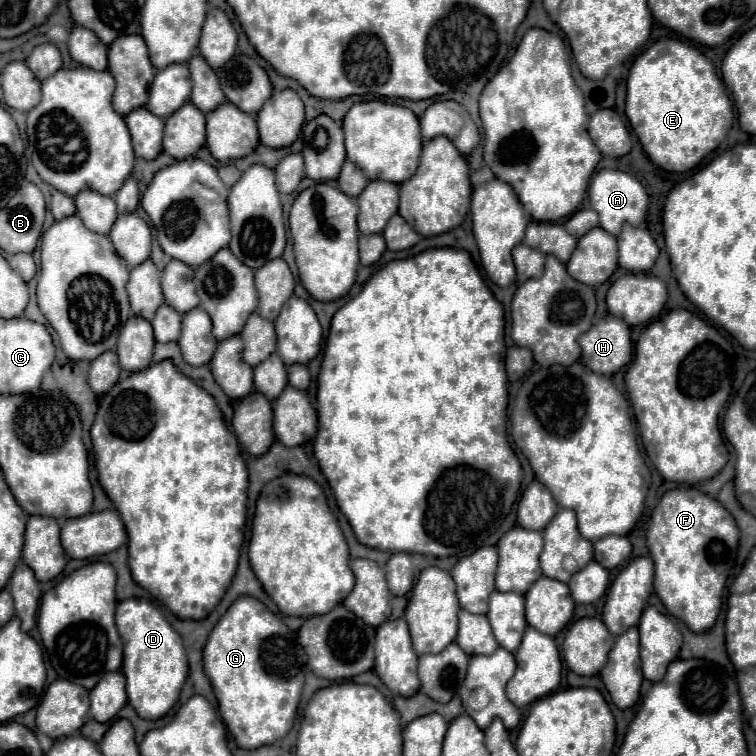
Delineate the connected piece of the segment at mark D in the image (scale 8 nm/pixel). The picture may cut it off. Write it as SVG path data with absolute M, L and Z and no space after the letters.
M131 597L119 601L115 613L117 629L123 639L123 675L127 679L127 697L143 719L163 717L179 699L187 679L187 655L181 635L149 601Z

